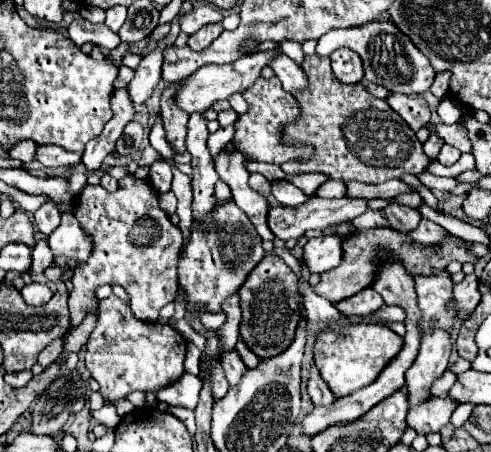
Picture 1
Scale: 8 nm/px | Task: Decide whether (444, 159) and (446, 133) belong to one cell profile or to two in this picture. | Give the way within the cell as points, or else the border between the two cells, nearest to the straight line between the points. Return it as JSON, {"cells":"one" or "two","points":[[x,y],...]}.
{"cells":"two","points":[[444,146],[456,147],[459,151],[462,151],[462,154]]}

